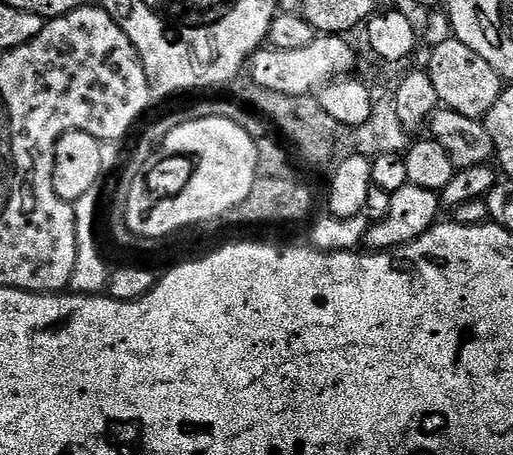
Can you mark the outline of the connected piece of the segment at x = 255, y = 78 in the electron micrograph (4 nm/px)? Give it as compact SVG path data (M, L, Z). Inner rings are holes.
M322 34L306 48L293 50L273 50L261 48L248 60L246 74L251 85L258 88L270 88L270 92L282 92L285 96L315 95L329 82L351 75L356 66L356 50L348 43L347 37L338 34Z

